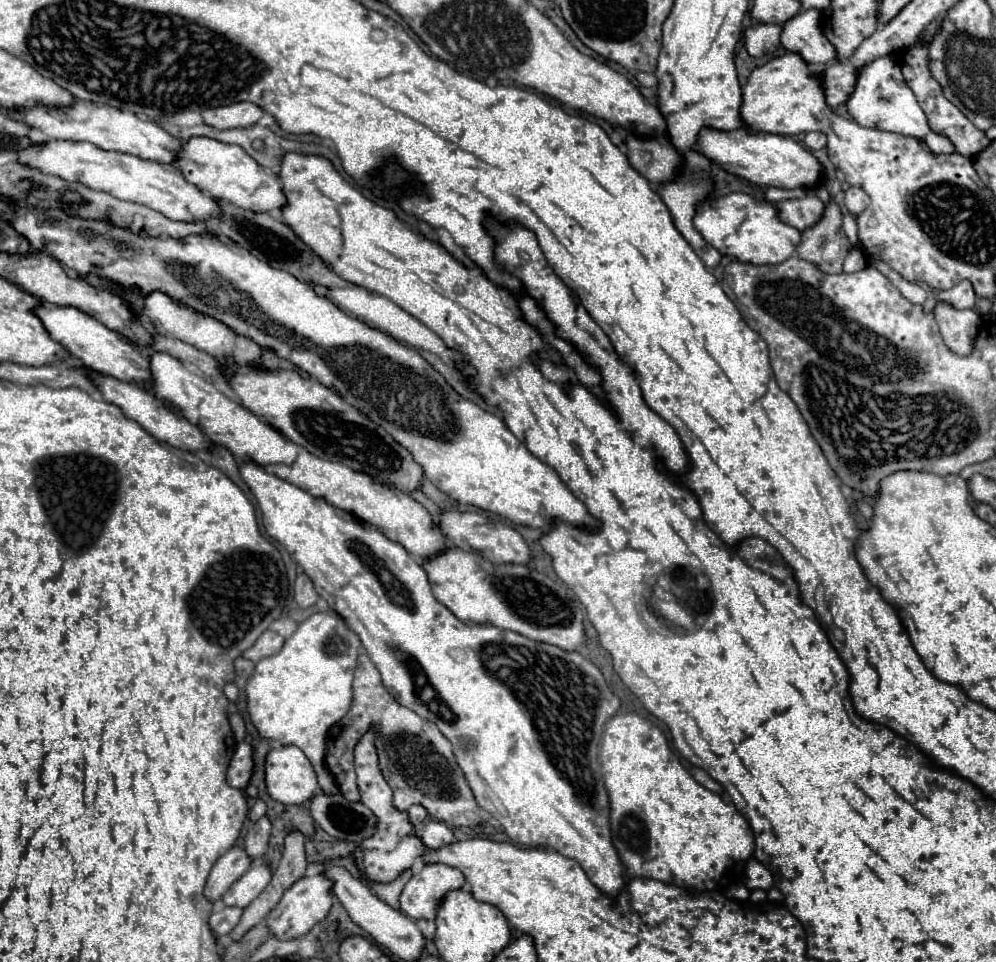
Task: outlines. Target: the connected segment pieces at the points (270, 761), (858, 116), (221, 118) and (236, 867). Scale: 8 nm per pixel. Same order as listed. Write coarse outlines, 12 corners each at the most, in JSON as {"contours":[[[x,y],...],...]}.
{"contours":[[[296,746],[266,758],[268,794],[304,804],[318,792],[316,772]],[[890,56],[860,70],[846,106],[860,126],[956,152],[932,132]],[[252,102],[204,110],[218,130],[252,126],[264,112]],[[242,846],[218,858],[204,888],[216,902],[254,860]]]}

